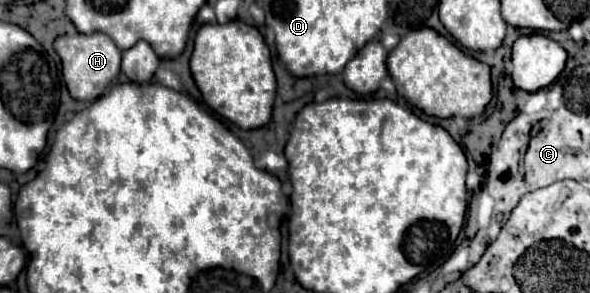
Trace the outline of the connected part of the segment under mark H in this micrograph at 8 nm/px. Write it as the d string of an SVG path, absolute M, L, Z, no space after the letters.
M104 33L60 35L54 39L54 51L60 55L62 77L72 99L96 101L120 73L120 49Z

